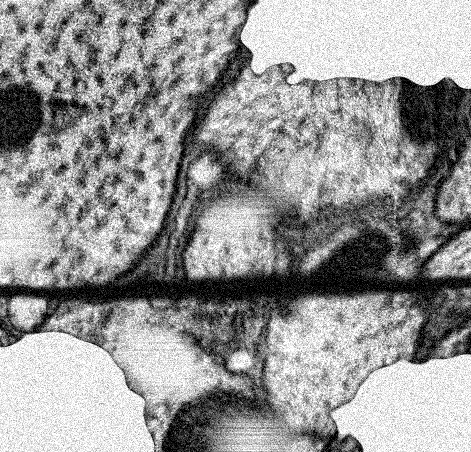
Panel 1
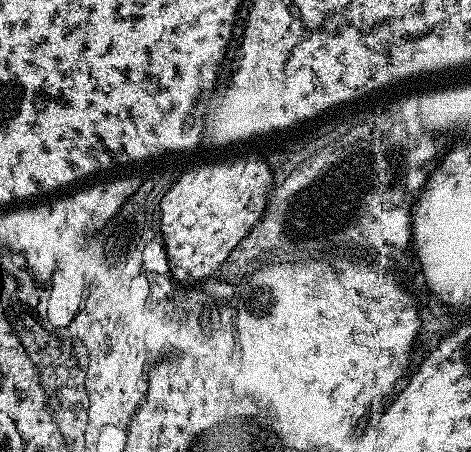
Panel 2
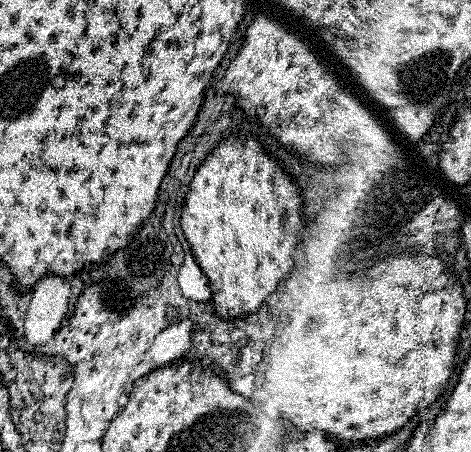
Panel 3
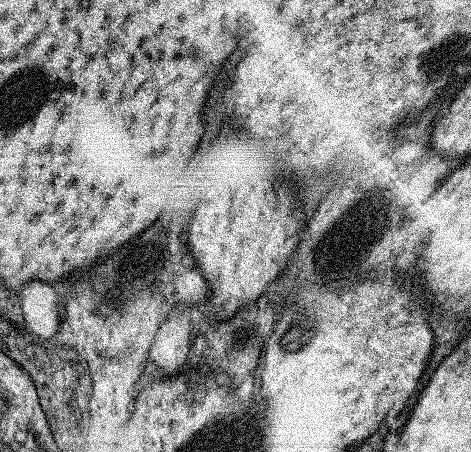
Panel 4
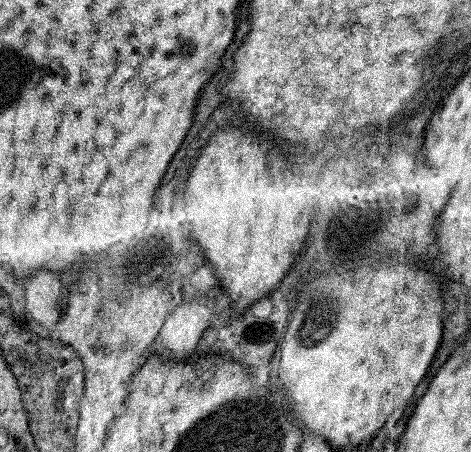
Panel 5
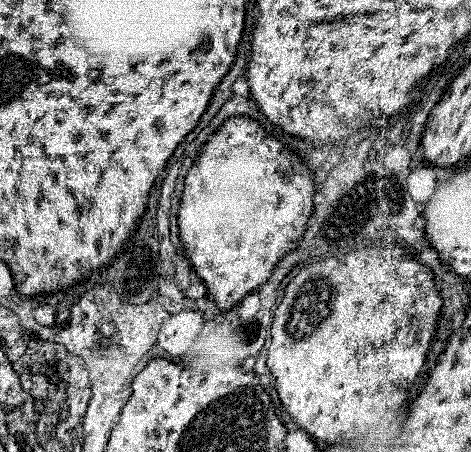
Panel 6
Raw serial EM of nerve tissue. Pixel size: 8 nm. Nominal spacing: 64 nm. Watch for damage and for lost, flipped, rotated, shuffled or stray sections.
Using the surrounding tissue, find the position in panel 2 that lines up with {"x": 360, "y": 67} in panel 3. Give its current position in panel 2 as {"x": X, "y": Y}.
{"x": 391, "y": 67}

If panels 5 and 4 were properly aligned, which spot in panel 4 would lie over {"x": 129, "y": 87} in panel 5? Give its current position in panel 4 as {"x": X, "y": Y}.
{"x": 143, "y": 90}

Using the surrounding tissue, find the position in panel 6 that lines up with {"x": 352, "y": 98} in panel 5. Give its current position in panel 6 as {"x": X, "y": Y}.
{"x": 354, "y": 96}

